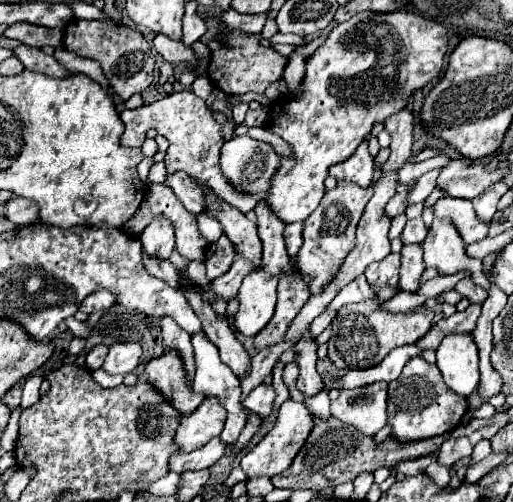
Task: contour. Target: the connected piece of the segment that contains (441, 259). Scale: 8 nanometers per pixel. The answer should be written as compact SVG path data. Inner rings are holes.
M434 221L428 237L422 243L424 267L438 269L440 275L454 275L460 271L470 271L472 281L476 281L489 291L489 281L484 277L482 261L470 259L464 251L466 243L458 237L458 231L450 221Z

